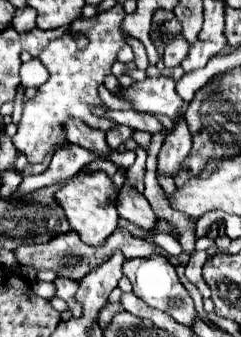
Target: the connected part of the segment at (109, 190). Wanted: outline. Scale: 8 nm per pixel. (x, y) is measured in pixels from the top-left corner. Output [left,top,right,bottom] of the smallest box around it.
[54,172,118,246]

